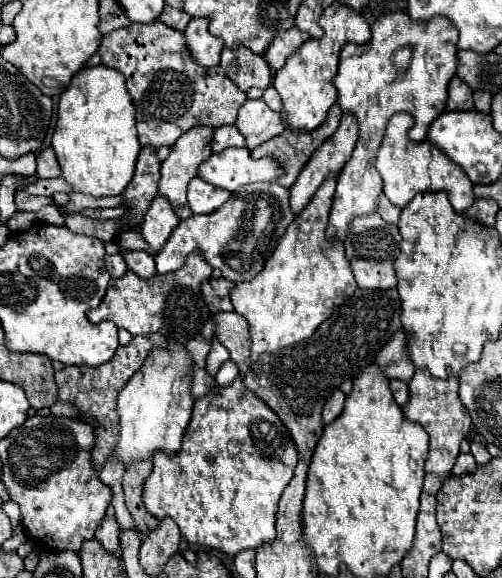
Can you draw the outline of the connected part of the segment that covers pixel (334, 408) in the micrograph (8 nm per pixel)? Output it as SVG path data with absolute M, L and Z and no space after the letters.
M341 390L333 392L333 396L327 400L323 408L323 424L331 424L343 412L343 404L345 404L345 394Z

